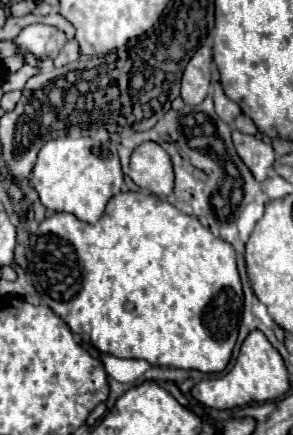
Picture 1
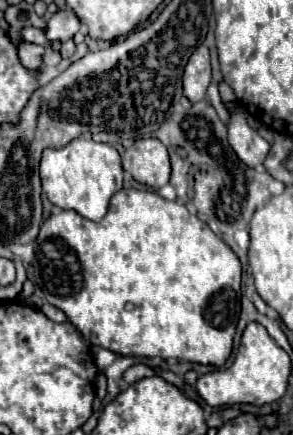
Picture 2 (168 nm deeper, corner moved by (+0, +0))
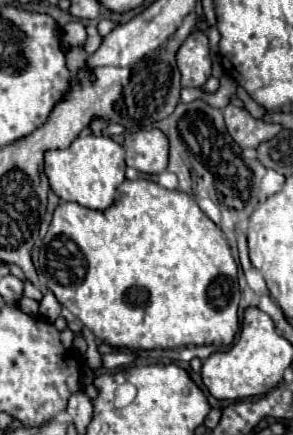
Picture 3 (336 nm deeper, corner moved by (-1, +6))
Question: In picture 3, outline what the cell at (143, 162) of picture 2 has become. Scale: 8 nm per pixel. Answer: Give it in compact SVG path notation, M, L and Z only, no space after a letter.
M158 128L140 130L140 132L126 136L123 147L130 162L126 163L126 168L130 167L144 174L160 174L168 166L168 138Z

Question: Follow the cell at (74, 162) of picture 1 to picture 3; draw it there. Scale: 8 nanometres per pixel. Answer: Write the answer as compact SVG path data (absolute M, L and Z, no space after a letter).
M80 136L64 150L52 150L46 154L46 176L50 188L66 202L78 202L80 206L106 210L114 198L118 186L124 182L124 148L108 136Z

